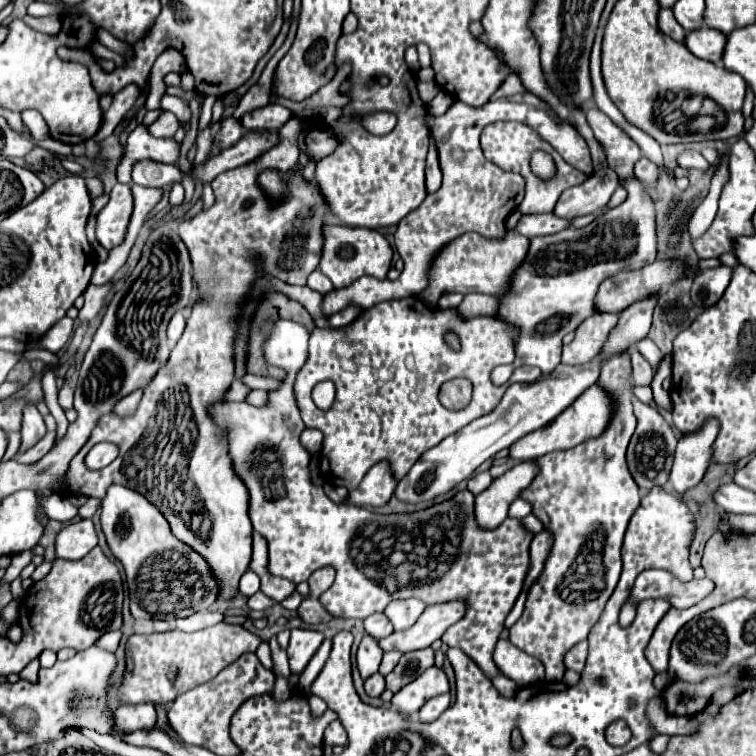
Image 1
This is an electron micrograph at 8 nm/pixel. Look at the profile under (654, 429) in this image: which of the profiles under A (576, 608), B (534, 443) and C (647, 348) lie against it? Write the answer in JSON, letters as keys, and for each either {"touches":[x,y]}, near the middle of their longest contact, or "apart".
{"A":{"touches":[625,455]},"B":"apart","C":"apart"}

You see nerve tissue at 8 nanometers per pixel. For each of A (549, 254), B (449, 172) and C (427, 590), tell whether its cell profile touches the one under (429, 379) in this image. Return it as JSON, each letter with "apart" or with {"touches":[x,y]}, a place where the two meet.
{"A":{"touches":[512,324]},"B":{"touches":[386,300]},"C":{"touches":[295,380]}}

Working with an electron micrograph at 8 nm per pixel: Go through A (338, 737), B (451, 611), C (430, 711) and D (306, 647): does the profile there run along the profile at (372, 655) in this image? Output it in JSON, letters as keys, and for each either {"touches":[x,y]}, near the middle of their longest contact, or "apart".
{"A":"apart","B":{"touches":[380,647]},"C":"apart","D":"apart"}

